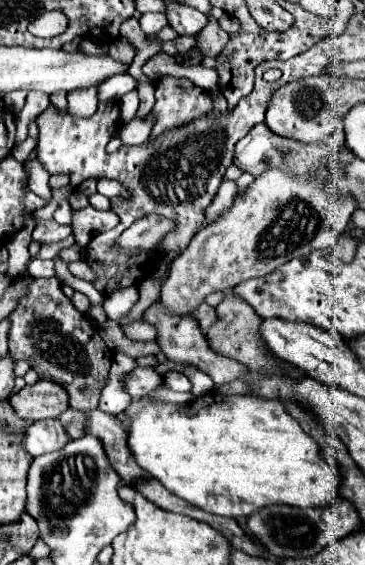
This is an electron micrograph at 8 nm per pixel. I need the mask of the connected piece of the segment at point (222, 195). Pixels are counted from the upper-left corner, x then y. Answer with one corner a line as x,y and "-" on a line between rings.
224,180
224,184
220,186
220,190
218,190
216,198
212,200
212,206
208,206
208,210
206,210
206,220
204,220
204,226
206,226
208,222
214,222
216,218
220,218
220,214
222,214
224,210
228,210
228,206
232,204
234,190
236,190
236,188
234,188
234,182

